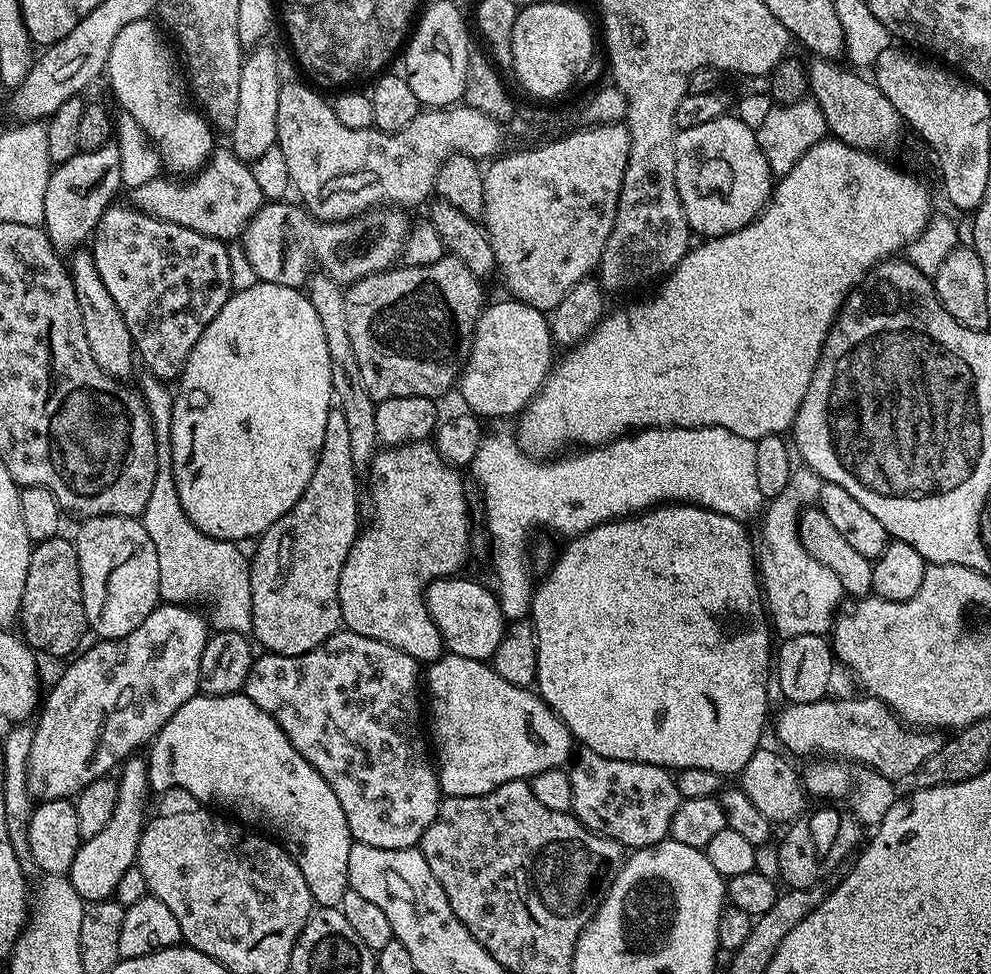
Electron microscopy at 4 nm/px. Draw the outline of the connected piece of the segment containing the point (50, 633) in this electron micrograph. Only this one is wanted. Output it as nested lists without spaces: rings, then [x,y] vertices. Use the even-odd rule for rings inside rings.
[[[61,534],[46,538],[33,547],[18,617],[18,624],[24,627],[23,639],[33,649],[64,657],[77,651],[76,643],[83,638],[88,623],[82,602],[76,545],[69,537],[67,540],[66,536]]]

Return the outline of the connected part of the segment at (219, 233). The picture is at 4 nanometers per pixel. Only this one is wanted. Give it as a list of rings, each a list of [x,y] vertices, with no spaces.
[[[231,150],[213,151],[204,167],[191,178],[185,179],[188,180],[185,184],[179,184],[176,178],[164,179],[157,178],[131,189],[131,203],[141,212],[149,212],[151,216],[192,228],[216,240],[232,242],[235,236],[236,239],[243,237],[244,227],[266,203],[251,167],[239,160]]]

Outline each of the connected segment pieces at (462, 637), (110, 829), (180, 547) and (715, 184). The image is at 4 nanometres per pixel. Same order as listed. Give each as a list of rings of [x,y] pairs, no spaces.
[[[445,578],[434,580],[424,590],[424,604],[428,607],[434,626],[438,626],[445,649],[453,656],[491,661],[506,631],[506,621],[500,612],[495,591],[476,580]]]
[[[140,754],[129,755],[119,765],[116,800],[112,804],[110,818],[106,826],[98,830],[98,834],[81,843],[80,849],[74,854],[72,865],[68,867],[66,873],[68,880],[85,902],[109,899],[115,893],[122,874],[126,874],[126,870],[130,870],[135,865],[138,842],[142,838],[146,813],[149,811],[148,796],[150,797],[148,761],[143,755],[138,755]]]
[[[152,378],[144,386],[142,399],[148,410],[148,417],[152,419],[154,442],[156,443],[156,473],[154,484],[150,486],[150,499],[146,501],[142,523],[146,526],[146,534],[150,534],[150,542],[154,542],[154,551],[158,553],[158,586],[160,600],[177,604],[188,604],[208,596],[220,584],[220,593],[216,596],[216,605],[212,608],[210,624],[216,632],[237,632],[246,637],[252,633],[252,599],[250,598],[250,582],[248,581],[246,556],[240,553],[241,545],[230,540],[216,540],[210,534],[198,530],[194,522],[182,510],[182,502],[178,498],[178,486],[174,486],[172,477],[172,402],[173,393],[168,392],[161,381]]]
[[[732,114],[677,131],[676,181],[689,229],[701,232],[704,238],[746,227],[763,212],[774,187],[773,172],[759,148],[753,125],[735,120]]]

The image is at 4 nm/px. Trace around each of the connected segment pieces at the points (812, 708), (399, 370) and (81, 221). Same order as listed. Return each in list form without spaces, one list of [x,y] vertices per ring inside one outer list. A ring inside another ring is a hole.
[[[825,698],[818,702],[809,704],[785,703],[775,713],[776,736],[793,752],[796,756],[808,756],[813,752],[816,756],[832,756],[828,758],[839,758],[841,761],[857,760],[860,766],[874,771],[887,780],[899,782],[907,778],[915,777],[919,768],[927,762],[937,750],[940,749],[942,740],[939,735],[929,734],[924,730],[907,730],[895,713],[888,711],[887,708],[871,699],[864,700],[832,700]]]
[[[448,254],[443,260],[434,262],[430,266],[418,266],[417,268],[393,266],[386,272],[375,272],[356,281],[347,289],[344,301],[346,302],[346,322],[350,330],[350,342],[354,346],[354,358],[358,358],[358,370],[362,374],[362,382],[366,382],[366,390],[372,395],[373,400],[379,402],[386,398],[410,398],[411,396],[441,398],[440,396],[446,395],[451,388],[453,391],[457,387],[465,359],[472,350],[476,323],[486,307],[484,288],[480,284],[483,284],[481,277],[474,275],[456,256]]]
[[[109,142],[98,150],[78,150],[69,160],[55,165],[49,171],[42,227],[57,253],[71,253],[91,237],[100,215],[113,203],[117,197],[116,191],[121,191],[122,176],[119,167],[120,151],[115,143]]]

